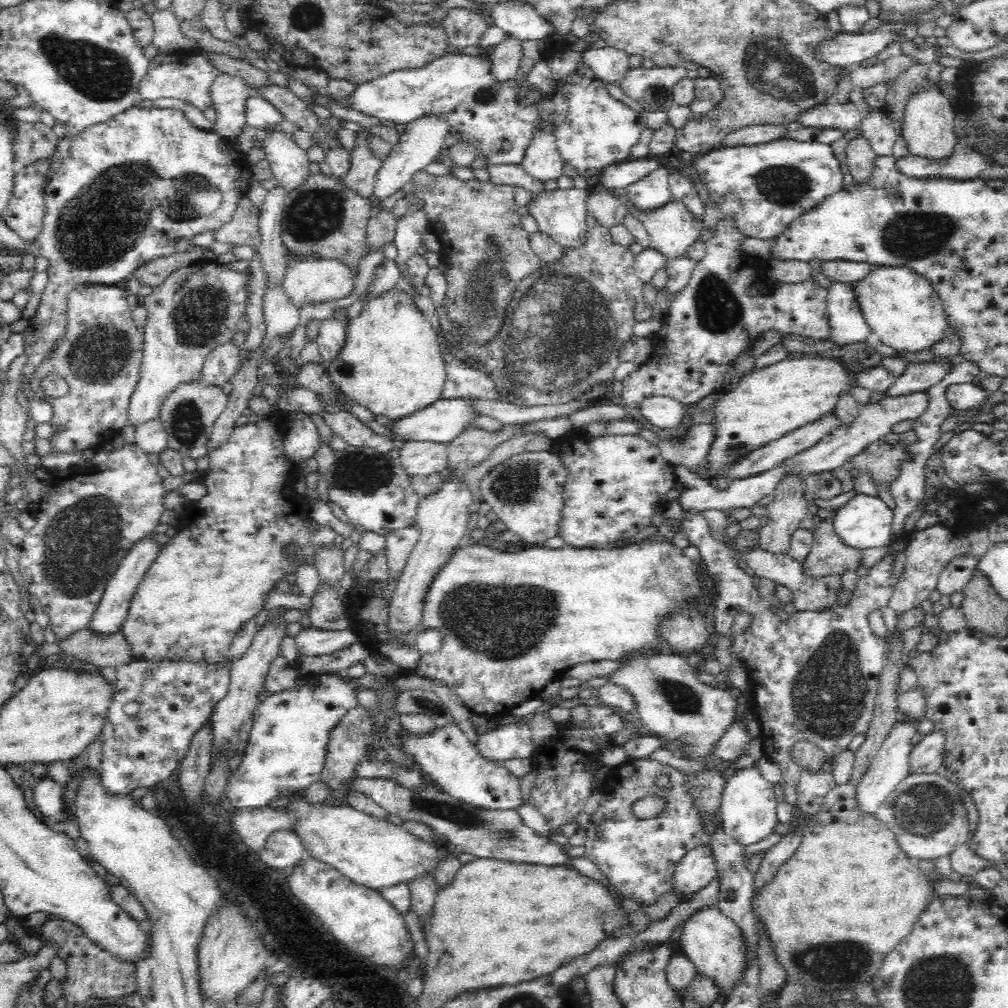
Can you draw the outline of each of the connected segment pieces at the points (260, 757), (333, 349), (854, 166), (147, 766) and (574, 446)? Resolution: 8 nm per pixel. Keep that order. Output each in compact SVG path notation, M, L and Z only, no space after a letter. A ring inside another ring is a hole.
M322 673L322 676L316 676L312 680L312 686L300 686L298 690L275 693L258 704L253 714L253 725L242 762L229 776L225 788L225 795L235 808L262 808L278 796L297 794L298 790L306 789L320 780L331 730L346 713L358 707L359 703L356 692L352 692L350 688L352 683L344 679L344 674L328 676L328 673Z
M330 319L319 323L319 333L317 334L317 345L319 354L324 361L323 366L327 366L336 358L341 348L346 342L347 323Z
M866 137L854 138L848 141L846 148L847 165L854 181L868 180L877 158Z
M138 659L117 667L116 678L116 694L114 694L114 700L112 700L112 704L110 708L108 708L104 728L102 729L101 735L98 737L98 740L101 741L102 749L100 768L101 783L105 786L105 789L112 794L130 795L130 792L132 792L135 788L144 786L149 789L157 782L166 780L176 769L179 768L181 762L186 756L186 753L188 752L192 737L204 725L208 724L215 705L218 704L222 698L225 698L228 693L230 684L230 663L226 660L224 660L224 662L192 662L191 660L162 659L156 660L156 662L150 662L146 659ZM132 702L137 702L140 706L138 706L138 712L136 712L134 716L129 716L126 714L126 710L124 710L124 708L126 708L126 704L132 704Z
M570 428L560 438L552 440L548 453L554 453L560 465L566 469L566 482L562 488L564 508L560 512L558 535L565 540L566 546L576 548L601 548L608 542L632 538L636 532L650 526L650 521L663 512L668 504L660 503L660 498L666 496L679 480L673 465L660 454L656 445L651 445L645 438L638 435L590 435L582 429Z

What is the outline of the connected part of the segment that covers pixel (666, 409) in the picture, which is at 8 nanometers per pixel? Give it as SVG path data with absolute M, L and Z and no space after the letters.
M667 396L647 398L639 406L640 414L652 426L662 430L678 428L684 420L684 412L688 410L688 406Z

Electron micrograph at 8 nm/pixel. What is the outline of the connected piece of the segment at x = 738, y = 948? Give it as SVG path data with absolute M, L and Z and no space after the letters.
M710 905L681 923L678 931L676 948L694 963L698 974L706 975L717 984L720 993L716 1001L724 1004L727 996L743 981L749 967L749 950L741 928L717 905Z

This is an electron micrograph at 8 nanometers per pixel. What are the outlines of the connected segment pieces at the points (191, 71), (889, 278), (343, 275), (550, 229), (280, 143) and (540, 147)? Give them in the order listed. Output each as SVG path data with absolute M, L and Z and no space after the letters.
M197 50L193 51L191 56L176 58L173 62L172 60L164 61L164 54L158 52L149 62L147 74L140 82L138 98L141 101L173 98L190 103L201 111L212 107L210 88L212 88L212 82L222 74L222 71L211 63L211 54L211 51Z
M874 267L853 287L871 332L895 352L931 350L952 329L941 298L930 281L908 267Z
M304 259L288 264L284 277L283 289L289 299L302 308L308 302L326 302L326 300L338 300L346 298L354 290L354 280L358 271L353 270L349 264L341 260L330 259Z
M578 188L554 189L535 194L535 197L526 205L529 214L538 223L540 232L552 237L565 249L580 248L587 237L587 208L586 200L589 190Z
M269 131L261 134L260 139L275 186L282 187L284 193L300 188L311 174L307 152L293 141L290 133Z
M547 124L544 128L538 129L526 150L524 162L521 167L536 179L543 183L546 180L556 180L562 176L564 162L557 150L554 139L554 127Z

